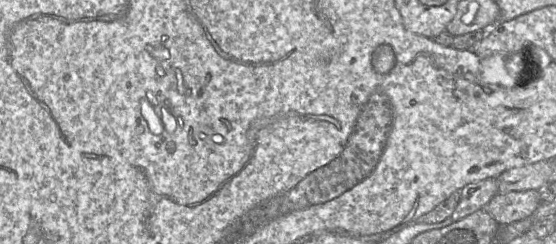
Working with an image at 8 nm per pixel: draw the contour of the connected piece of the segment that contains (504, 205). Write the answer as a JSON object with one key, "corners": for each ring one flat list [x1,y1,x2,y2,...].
{"corners":[[538,190,510,191,496,194,484,209,499,225,506,225,527,218,540,203]]}

